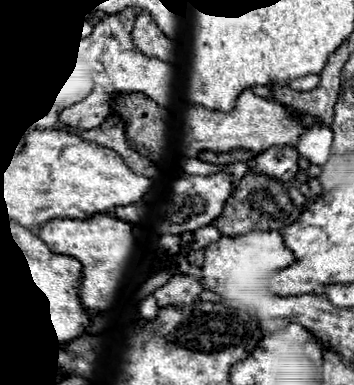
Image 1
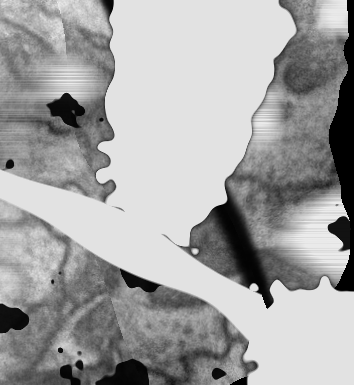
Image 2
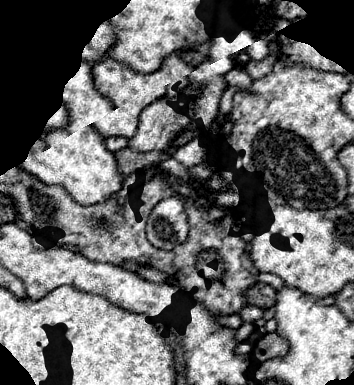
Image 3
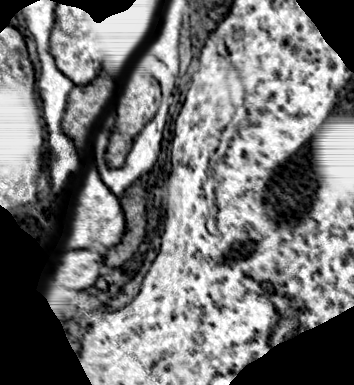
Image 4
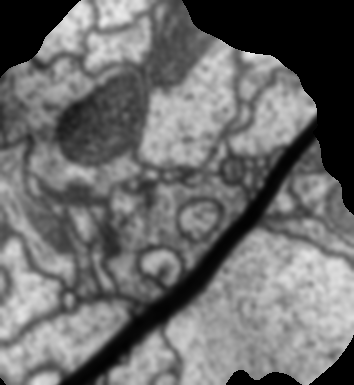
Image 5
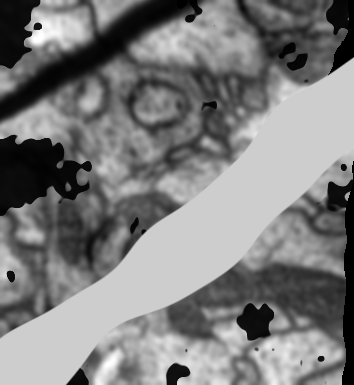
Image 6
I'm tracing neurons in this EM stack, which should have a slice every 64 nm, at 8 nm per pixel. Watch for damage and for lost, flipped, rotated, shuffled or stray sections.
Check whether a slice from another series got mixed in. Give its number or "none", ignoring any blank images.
4

